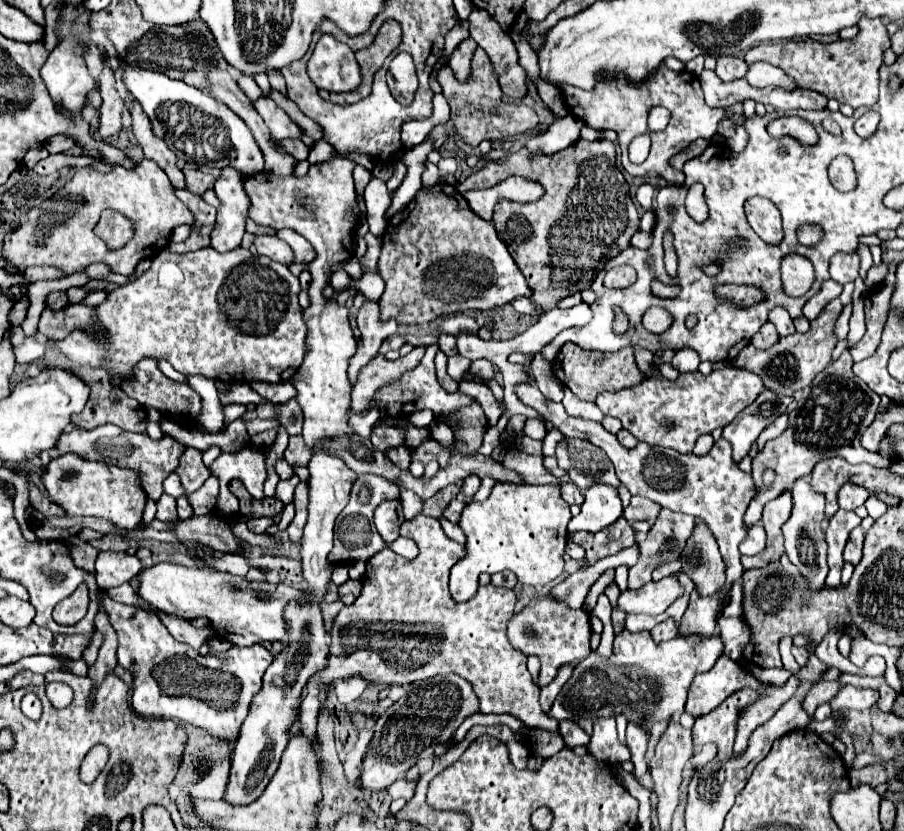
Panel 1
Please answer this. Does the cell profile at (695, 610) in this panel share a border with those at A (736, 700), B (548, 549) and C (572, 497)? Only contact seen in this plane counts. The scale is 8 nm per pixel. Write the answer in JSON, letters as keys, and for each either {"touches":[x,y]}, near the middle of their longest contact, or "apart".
{"A":"apart","B":"apart","C":"apart"}

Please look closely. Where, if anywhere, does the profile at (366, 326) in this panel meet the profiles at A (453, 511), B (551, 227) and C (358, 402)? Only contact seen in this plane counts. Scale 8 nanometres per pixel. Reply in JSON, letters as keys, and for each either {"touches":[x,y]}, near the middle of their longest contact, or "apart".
{"A":"apart","B":"apart","C":{"touches":[362,369]}}

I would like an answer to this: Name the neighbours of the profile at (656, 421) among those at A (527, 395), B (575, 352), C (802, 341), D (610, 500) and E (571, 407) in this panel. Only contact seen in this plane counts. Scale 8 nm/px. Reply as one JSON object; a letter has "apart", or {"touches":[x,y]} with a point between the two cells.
{"A":{"touches":[665,447]},"B":{"touches":[620,389]},"C":{"touches":[751,371]},"D":"apart","E":{"touches":[599,408]}}

